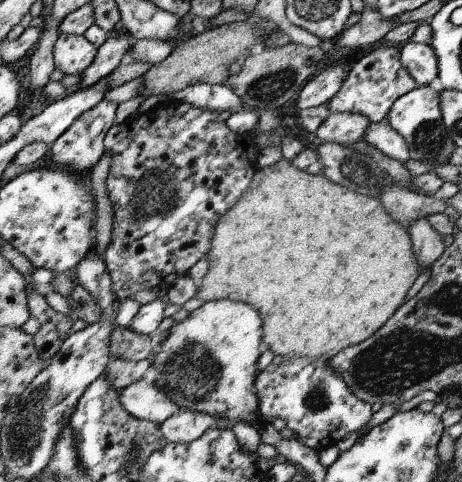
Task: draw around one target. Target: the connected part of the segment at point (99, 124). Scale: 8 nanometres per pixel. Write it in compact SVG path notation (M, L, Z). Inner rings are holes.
M100 101L94 108L90 108L88 112L84 112L78 120L75 120L63 135L60 135L58 139L49 145L50 152L52 152L52 166L70 170L70 172L76 174L81 174L83 170L93 169L105 152L103 140L108 129L114 124L118 105Z

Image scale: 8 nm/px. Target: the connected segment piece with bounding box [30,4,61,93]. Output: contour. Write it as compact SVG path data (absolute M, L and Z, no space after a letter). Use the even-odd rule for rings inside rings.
M53 4L43 7L41 12L44 23L42 25L42 34L38 40L38 46L30 58L30 90L36 93L42 93L44 86L50 82L50 74L54 72L56 66L53 59L54 42L58 40L58 32L61 20L56 20L50 16Z

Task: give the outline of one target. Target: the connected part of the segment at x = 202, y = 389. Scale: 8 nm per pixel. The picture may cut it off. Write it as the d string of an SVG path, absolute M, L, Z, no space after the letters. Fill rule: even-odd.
M220 299L215 301L206 301L202 306L189 312L188 317L179 323L174 323L167 330L167 337L161 342L156 343L154 349L154 356L151 367L148 370L149 379L152 384L156 385L161 391L166 391L166 396L177 406L180 410L198 411L199 413L206 413L210 416L218 418L227 418L231 424L235 422L248 422L253 426L259 426L262 418L259 418L259 396L256 388L256 374L258 374L258 358L260 358L260 336L262 334L262 321L260 320L259 312L256 312L252 305L244 304L235 300Z

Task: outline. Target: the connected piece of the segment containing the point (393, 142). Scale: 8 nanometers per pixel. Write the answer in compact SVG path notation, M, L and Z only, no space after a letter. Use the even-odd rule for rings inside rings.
M387 117L377 123L371 122L364 131L362 139L375 146L386 156L399 160L401 163L410 159L408 145L405 143L404 138L391 127Z

